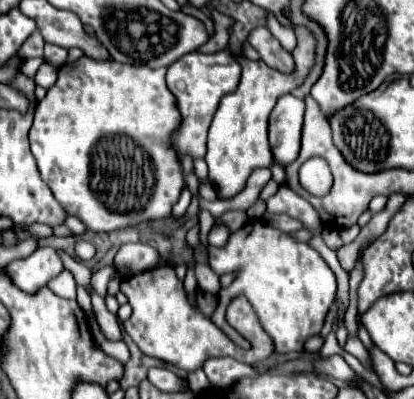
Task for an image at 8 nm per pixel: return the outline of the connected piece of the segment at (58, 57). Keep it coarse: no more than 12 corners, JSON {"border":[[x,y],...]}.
{"border":[[46,43],[44,59],[60,67],[68,57],[64,47]]}

